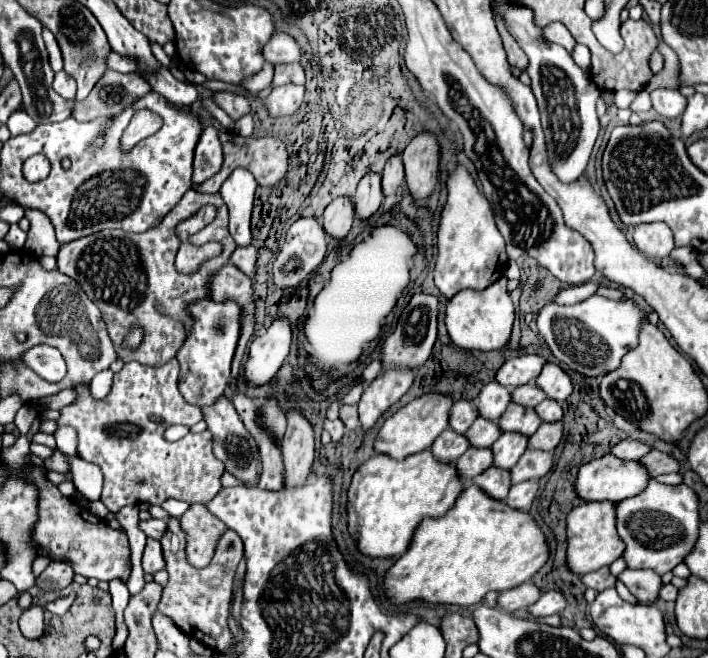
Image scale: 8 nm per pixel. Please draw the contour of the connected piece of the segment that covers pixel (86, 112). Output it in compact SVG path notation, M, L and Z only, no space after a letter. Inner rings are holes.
M109 70L85 100L75 100L71 118L77 122L91 122L101 116L117 116L149 90L151 86L139 74L121 74Z

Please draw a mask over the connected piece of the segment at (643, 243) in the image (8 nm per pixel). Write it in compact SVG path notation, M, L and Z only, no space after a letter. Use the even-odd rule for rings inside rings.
M651 222L651 224L637 224L633 228L633 240L639 252L649 254L651 258L667 258L673 250L673 234L667 224Z

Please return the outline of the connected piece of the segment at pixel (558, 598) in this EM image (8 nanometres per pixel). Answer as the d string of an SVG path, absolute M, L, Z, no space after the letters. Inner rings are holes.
M547 590L543 592L543 596L531 604L527 610L535 616L549 616L549 614L559 614L567 608L567 600L563 596L563 592L559 590Z

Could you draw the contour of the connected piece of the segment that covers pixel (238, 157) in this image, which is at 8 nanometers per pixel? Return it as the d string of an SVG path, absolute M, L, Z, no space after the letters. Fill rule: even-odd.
M213 122L213 126L217 128L217 134L223 134L221 140L223 140L223 168L209 180L205 180L203 184L199 184L197 190L201 192L219 192L221 184L231 176L231 172L235 168L247 168L259 186L275 186L279 180L285 178L287 174L287 168L289 168L289 152L285 148L285 144L277 138L241 138L239 134L235 132L225 132L225 128L217 122Z

